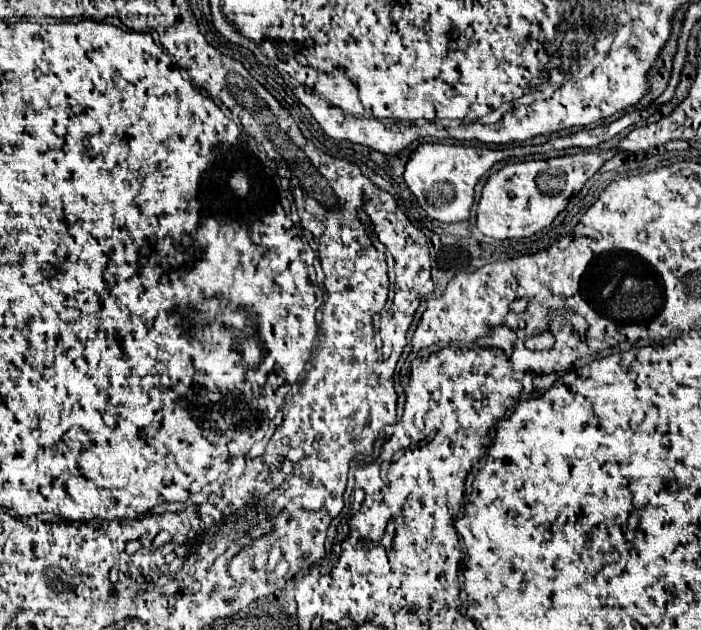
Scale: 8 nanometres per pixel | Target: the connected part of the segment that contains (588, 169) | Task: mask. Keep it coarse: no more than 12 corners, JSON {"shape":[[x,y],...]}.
{"shape":[[607,154],[515,162],[489,176],[477,228],[551,226]]}

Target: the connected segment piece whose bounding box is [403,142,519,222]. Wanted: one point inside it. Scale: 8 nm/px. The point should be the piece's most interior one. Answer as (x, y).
(442, 176)

